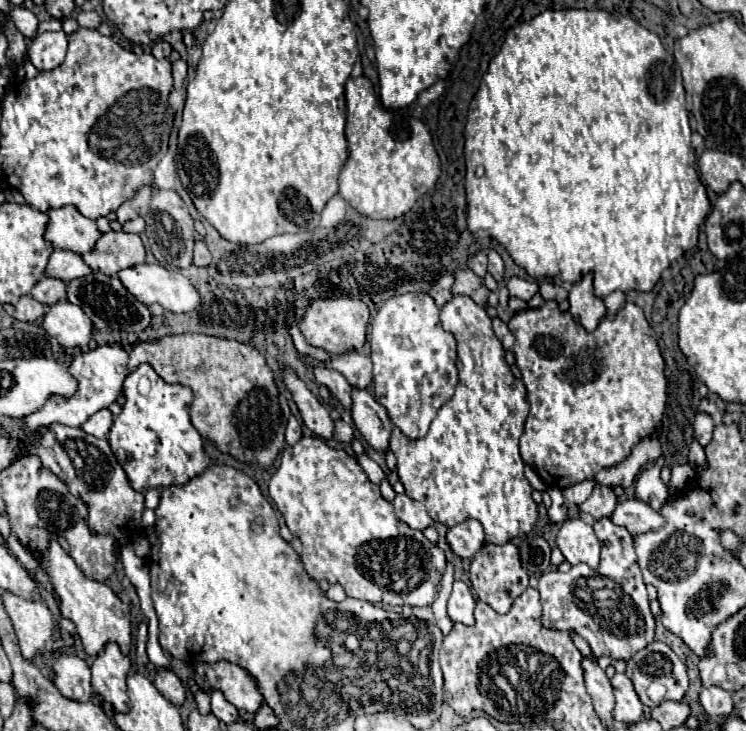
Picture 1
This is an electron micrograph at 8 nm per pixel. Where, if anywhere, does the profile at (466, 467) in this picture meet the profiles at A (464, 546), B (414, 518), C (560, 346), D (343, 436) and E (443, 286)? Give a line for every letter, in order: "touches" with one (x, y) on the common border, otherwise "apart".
A: touches (474, 519)
B: touches (423, 506)
C: touches (524, 420)
D: apart
E: touches (446, 302)

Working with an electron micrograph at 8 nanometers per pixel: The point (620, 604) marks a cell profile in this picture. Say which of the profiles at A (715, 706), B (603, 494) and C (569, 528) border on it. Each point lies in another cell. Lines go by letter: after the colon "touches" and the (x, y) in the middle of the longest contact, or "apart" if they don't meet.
A: apart
B: touches (603, 517)
C: touches (599, 552)

